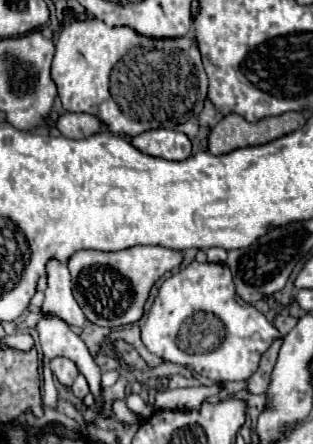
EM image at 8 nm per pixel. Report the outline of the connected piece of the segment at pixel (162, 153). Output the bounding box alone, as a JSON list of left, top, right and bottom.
[132,129,192,161]

